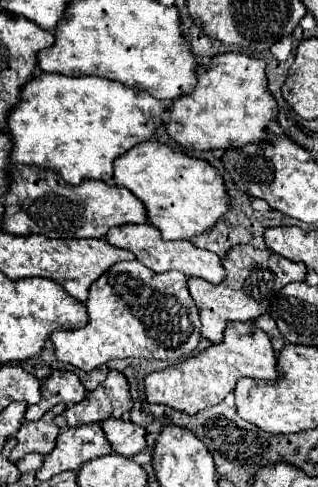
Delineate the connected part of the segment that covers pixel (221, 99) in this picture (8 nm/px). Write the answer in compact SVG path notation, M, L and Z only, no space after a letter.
M223 53L215 55L207 65L199 63L195 69L197 83L189 95L177 97L171 103L171 119L167 121L167 135L189 151L209 151L209 149L231 149L243 147L247 143L259 143L267 139L267 123L277 117L277 103L267 91L265 61L247 57L245 53Z

